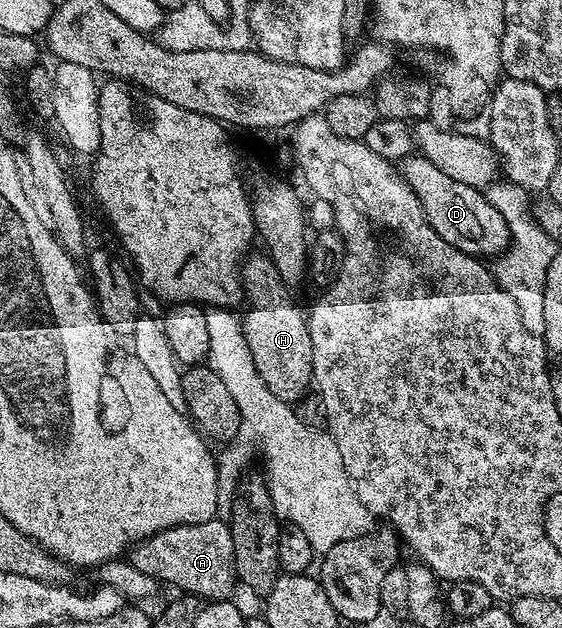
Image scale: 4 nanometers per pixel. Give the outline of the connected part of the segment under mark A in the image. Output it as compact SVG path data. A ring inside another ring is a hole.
M219 517L211 518L198 524L186 524L175 526L169 530L163 530L155 534L153 538L144 538L137 542L130 550L130 561L138 572L146 572L146 576L155 578L157 583L169 582L177 586L177 591L184 594L194 594L201 600L228 600L233 597L232 593L238 589L238 581L235 570L234 540L231 536L231 528L227 521Z

